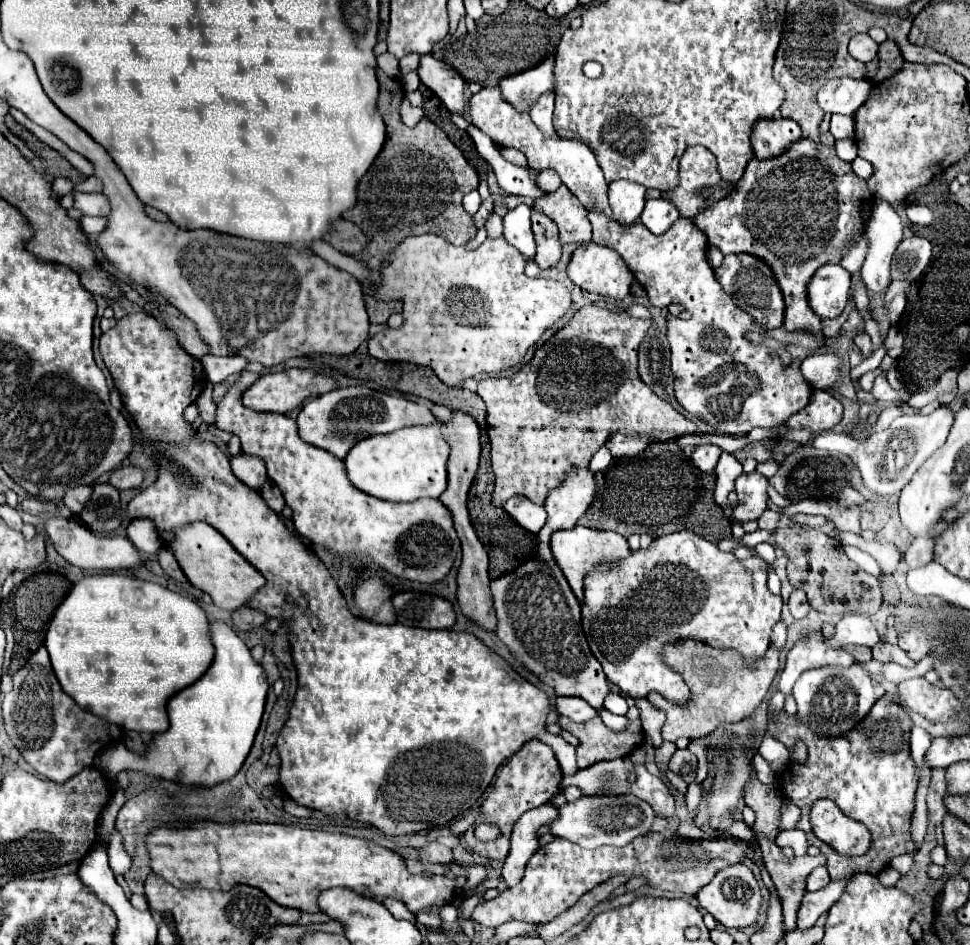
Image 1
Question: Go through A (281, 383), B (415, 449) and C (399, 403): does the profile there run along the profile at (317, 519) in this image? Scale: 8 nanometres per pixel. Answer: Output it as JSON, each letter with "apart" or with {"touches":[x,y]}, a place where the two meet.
{"A":{"touches":[253,408]},"B":{"touches":[376,496]},"C":{"touches":[314,444]}}

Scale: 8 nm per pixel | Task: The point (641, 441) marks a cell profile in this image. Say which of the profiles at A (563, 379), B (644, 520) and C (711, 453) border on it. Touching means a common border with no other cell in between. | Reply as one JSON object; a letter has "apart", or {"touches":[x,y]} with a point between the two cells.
{"A":{"touches":[630,435]},"B":{"touches":[635,454]},"C":"apart"}

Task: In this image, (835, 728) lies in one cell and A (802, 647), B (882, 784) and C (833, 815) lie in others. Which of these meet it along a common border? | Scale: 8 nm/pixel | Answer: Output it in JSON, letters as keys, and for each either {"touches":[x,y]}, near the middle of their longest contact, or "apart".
{"A":{"touches":[818,667]},"B":{"touches":[835,736]},"C":"apart"}

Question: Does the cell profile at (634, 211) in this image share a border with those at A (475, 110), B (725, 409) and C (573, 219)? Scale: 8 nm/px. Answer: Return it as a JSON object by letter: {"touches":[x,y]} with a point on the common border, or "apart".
{"A":{"touches":[608,202]},"B":{"touches":[623,224]},"C":"apart"}

